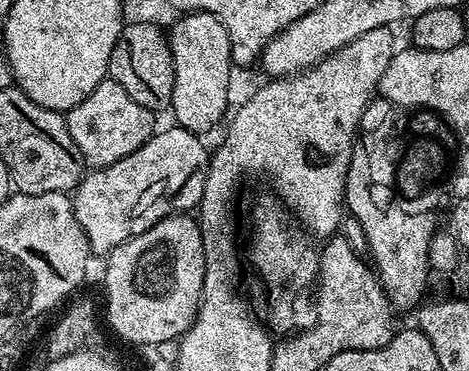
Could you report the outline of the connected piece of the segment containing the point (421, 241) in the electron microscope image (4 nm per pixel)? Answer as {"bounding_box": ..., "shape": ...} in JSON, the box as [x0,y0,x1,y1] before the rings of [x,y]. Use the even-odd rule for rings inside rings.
{"bounding_box":[345,164,436,311],"shape":[[[353,164],[346,173],[345,209],[362,225],[362,234],[366,237],[366,246],[370,249],[369,261],[376,271],[376,277],[386,299],[395,311],[413,311],[423,301],[422,293],[426,290],[426,277],[432,274],[429,262],[429,242],[436,230],[430,227],[430,218],[398,218],[398,222],[386,222],[378,210],[374,210],[374,202],[370,202],[370,194],[366,194],[366,170],[356,168]]]}

